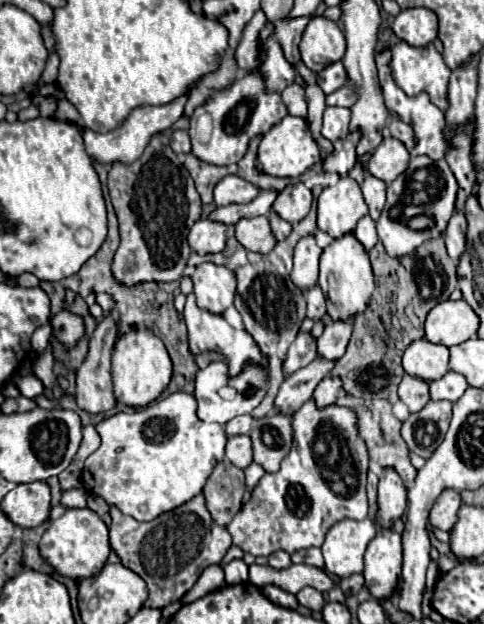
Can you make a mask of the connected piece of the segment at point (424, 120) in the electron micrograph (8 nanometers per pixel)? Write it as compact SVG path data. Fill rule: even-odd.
M385 45L381 51L377 51L375 55L375 61L377 61L377 69L379 69L379 83L381 83L381 91L383 91L383 99L385 99L385 107L389 113L397 111L397 117L403 121L403 123L409 123L415 131L415 137L417 137L417 147L413 149L413 155L427 155L431 159L443 159L445 157L445 141L443 141L443 125L445 125L445 119L443 119L443 111L431 103L429 97L407 97L399 87L397 83L393 83L393 75L389 71L389 55L391 55L391 47Z

